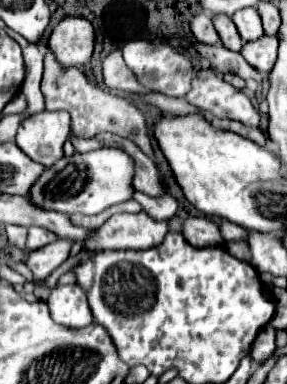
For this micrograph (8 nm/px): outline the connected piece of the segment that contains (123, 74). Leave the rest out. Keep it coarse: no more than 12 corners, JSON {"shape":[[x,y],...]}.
{"shape":[[121,51],[103,59],[105,85],[115,91],[145,91]]}

